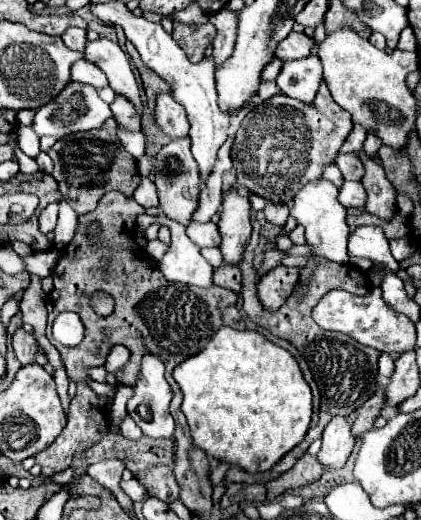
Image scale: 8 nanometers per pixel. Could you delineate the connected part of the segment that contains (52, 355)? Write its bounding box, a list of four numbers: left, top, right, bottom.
[21,277,69,411]

